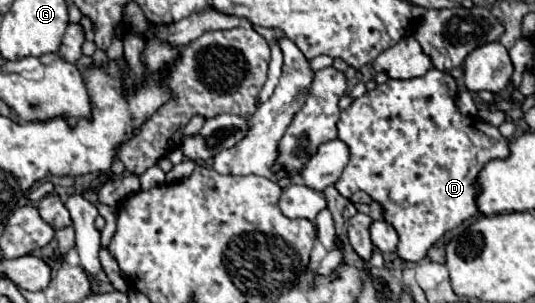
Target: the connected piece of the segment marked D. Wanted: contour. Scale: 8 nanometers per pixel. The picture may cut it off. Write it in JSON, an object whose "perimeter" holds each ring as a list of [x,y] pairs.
{"perimeter":[[[431,68],[425,76],[411,80],[387,80],[375,90],[367,90],[341,112],[337,122],[339,138],[349,146],[351,160],[335,188],[345,198],[351,198],[351,194],[363,190],[383,206],[385,220],[399,234],[397,254],[407,262],[423,260],[427,250],[447,230],[453,230],[463,220],[479,212],[475,200],[481,192],[477,184],[481,168],[489,160],[509,156],[509,140],[505,140],[495,126],[483,122],[481,118],[463,116],[455,106],[455,96],[457,84],[453,76]]]}

